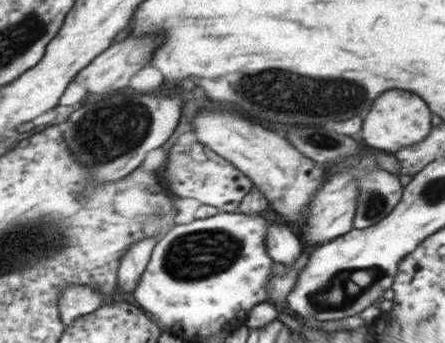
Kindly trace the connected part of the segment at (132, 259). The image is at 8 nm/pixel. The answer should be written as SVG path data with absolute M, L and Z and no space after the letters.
M147 236L147 239L129 247L129 251L125 253L125 258L121 259L119 285L124 293L133 293L138 287L141 274L147 267L157 242L157 236Z

